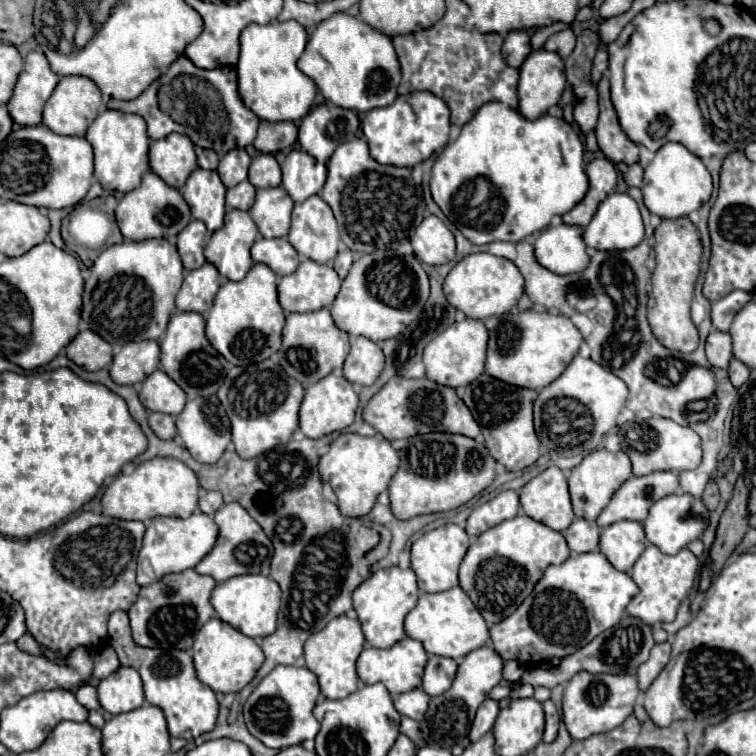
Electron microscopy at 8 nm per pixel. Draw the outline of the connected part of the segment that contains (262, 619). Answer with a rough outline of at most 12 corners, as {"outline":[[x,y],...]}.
{"outline":[[265,575],[217,583],[217,617],[247,637],[275,631],[281,589]]}

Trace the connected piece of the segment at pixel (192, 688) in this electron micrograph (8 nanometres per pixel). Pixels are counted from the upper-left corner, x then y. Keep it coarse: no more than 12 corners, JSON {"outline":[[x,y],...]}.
{"outline":[[125,611],[109,617],[105,645],[141,675],[145,699],[169,733],[215,727],[217,697],[179,649],[137,645]]}

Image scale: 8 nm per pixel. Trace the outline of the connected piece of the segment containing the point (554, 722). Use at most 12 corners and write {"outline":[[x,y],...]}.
{"outline":[[545,701],[545,735],[551,743],[557,737],[559,713],[553,701]]}

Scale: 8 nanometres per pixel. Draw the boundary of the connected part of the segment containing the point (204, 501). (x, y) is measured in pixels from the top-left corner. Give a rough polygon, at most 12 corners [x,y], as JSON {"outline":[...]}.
{"outline":[[205,491],[199,497],[199,511],[213,515],[221,505],[221,493]]}

